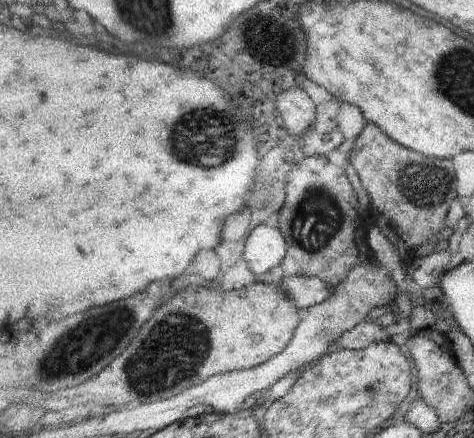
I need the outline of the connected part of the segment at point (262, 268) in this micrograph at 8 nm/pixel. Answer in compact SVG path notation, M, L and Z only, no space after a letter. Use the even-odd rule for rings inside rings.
M262 223L246 237L244 259L251 272L261 276L282 264L287 252L287 240L279 228Z

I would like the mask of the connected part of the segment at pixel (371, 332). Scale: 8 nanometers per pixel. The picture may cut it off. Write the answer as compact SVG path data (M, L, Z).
M365 321L358 324L353 330L345 332L337 342L333 342L332 350L363 349L375 344L375 342L381 342L381 340L383 342L390 340L387 330L383 330L379 324Z

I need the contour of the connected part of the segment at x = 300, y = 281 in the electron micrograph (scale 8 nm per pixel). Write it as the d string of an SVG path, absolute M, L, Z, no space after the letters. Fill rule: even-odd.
M284 276L279 282L279 290L287 294L291 300L298 304L301 312L317 304L325 302L334 292L319 277Z

